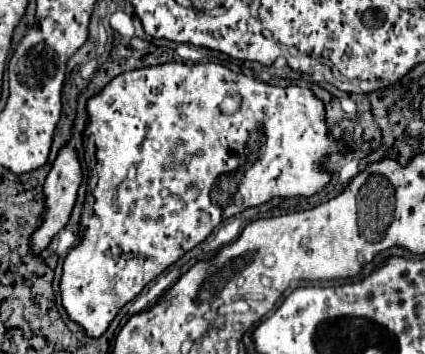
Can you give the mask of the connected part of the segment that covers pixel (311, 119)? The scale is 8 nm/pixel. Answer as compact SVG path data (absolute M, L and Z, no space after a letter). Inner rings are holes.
M162 63L162 65L152 65L152 67L142 67L142 69L132 69L122 75L116 75L100 93L88 99L86 103L88 109L88 121L90 121L90 133L94 137L96 145L96 175L98 175L98 185L92 191L94 203L90 211L90 203L86 203L82 221L80 221L80 241L76 247L70 249L70 253L64 259L64 273L60 279L60 293L62 293L62 307L66 309L68 317L78 323L88 337L102 337L118 311L132 301L146 283L156 279L164 269L168 269L172 263L176 263L186 251L202 243L214 227L218 227L224 219L230 215L242 213L248 207L258 207L274 197L280 199L292 199L292 197L312 197L320 193L332 179L332 171L324 167L324 159L332 153L340 153L344 147L342 141L334 139L326 127L326 109L324 103L306 87L290 85L290 87L272 87L268 83L262 83L256 77L248 77L242 73L234 73L228 67L220 63ZM228 93L238 93L242 97L242 105L234 115L226 115L220 111L220 103Z

